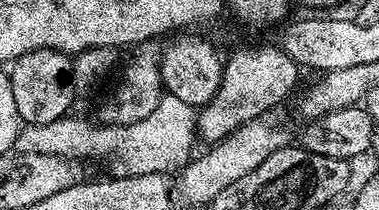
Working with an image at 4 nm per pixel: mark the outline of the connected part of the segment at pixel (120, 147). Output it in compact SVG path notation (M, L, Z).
M165 93L161 102L147 115L147 119L139 119L139 123L130 125L106 125L96 123L92 125L81 117L66 115L55 119L51 123L42 125L25 125L17 134L16 148L22 153L42 153L43 155L59 155L60 157L113 157L112 172L118 177L135 177L139 175L151 175L152 173L163 173L166 175L176 174L185 168L194 156L193 137L198 136L197 131L198 110L192 105L183 103L183 99L175 99L175 95Z

